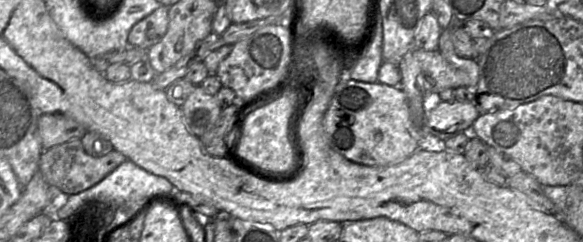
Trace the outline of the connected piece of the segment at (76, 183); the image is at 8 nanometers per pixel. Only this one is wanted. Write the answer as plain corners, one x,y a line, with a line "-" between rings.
73,139
44,150
40,157
39,171
49,185
67,195
74,195
96,185
126,160
115,149
100,157
91,156
85,151
80,139

